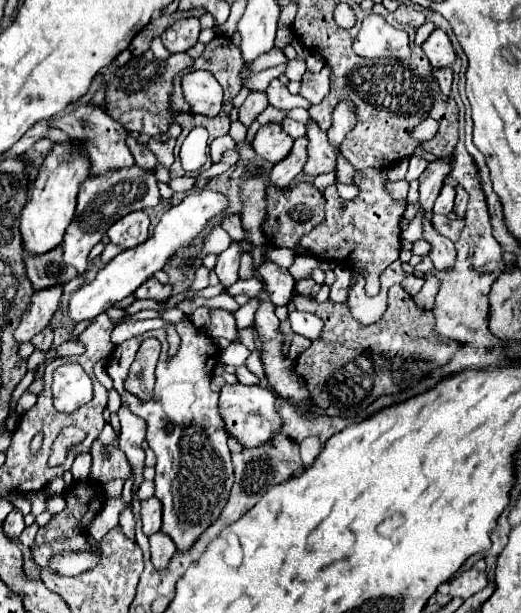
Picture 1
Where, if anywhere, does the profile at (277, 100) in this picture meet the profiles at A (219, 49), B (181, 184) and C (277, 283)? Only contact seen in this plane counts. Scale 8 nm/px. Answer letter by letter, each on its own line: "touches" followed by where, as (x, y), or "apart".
A: apart
B: apart
C: apart

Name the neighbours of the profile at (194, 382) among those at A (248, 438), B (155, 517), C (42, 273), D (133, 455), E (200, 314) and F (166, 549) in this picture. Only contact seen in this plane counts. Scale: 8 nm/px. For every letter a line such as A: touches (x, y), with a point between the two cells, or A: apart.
A: touches (221, 415)
B: touches (161, 510)
C: apart
D: touches (137, 416)
E: touches (194, 325)
F: touches (170, 537)

